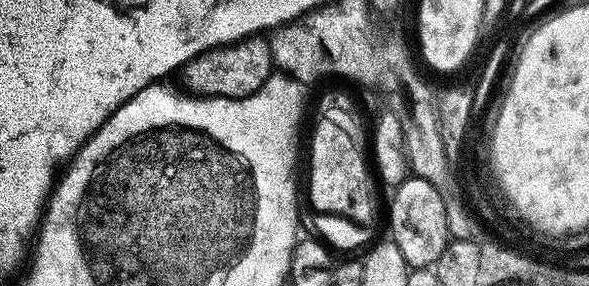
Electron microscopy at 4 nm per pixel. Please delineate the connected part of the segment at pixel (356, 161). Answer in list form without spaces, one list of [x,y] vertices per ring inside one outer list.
[[[320,124],[319,132],[314,134],[314,170],[306,175],[306,182],[308,196],[317,213],[340,215],[356,224],[368,226],[376,216],[378,180],[361,146],[359,139],[348,140],[347,133],[336,128],[336,125]]]

